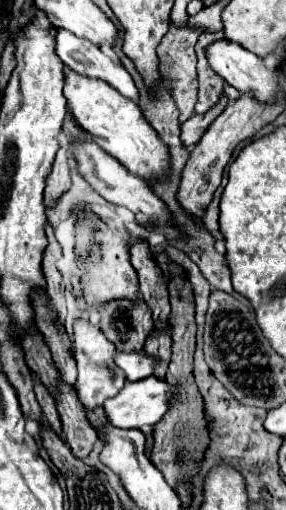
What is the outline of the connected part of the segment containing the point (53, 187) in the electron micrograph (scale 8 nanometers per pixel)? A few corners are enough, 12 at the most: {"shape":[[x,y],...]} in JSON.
{"shape":[[62,142],[44,190],[46,208],[70,188],[68,142]]}

